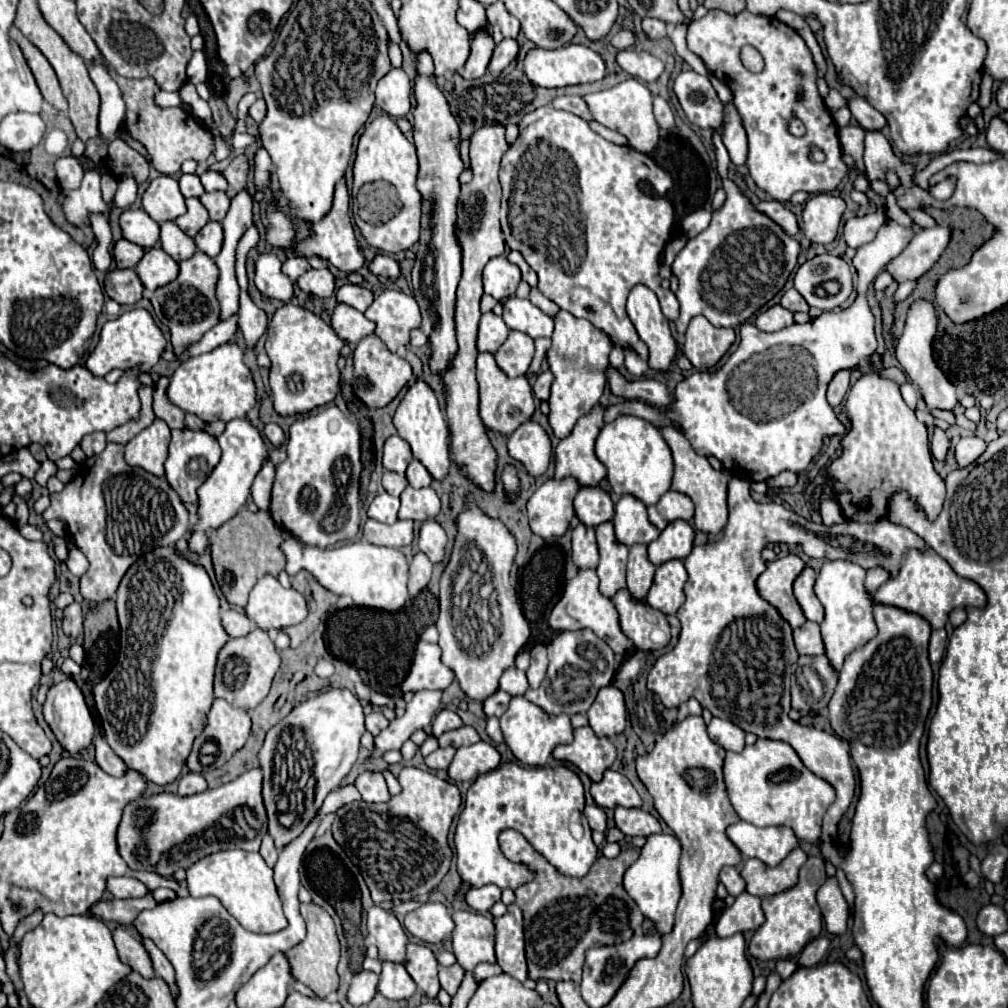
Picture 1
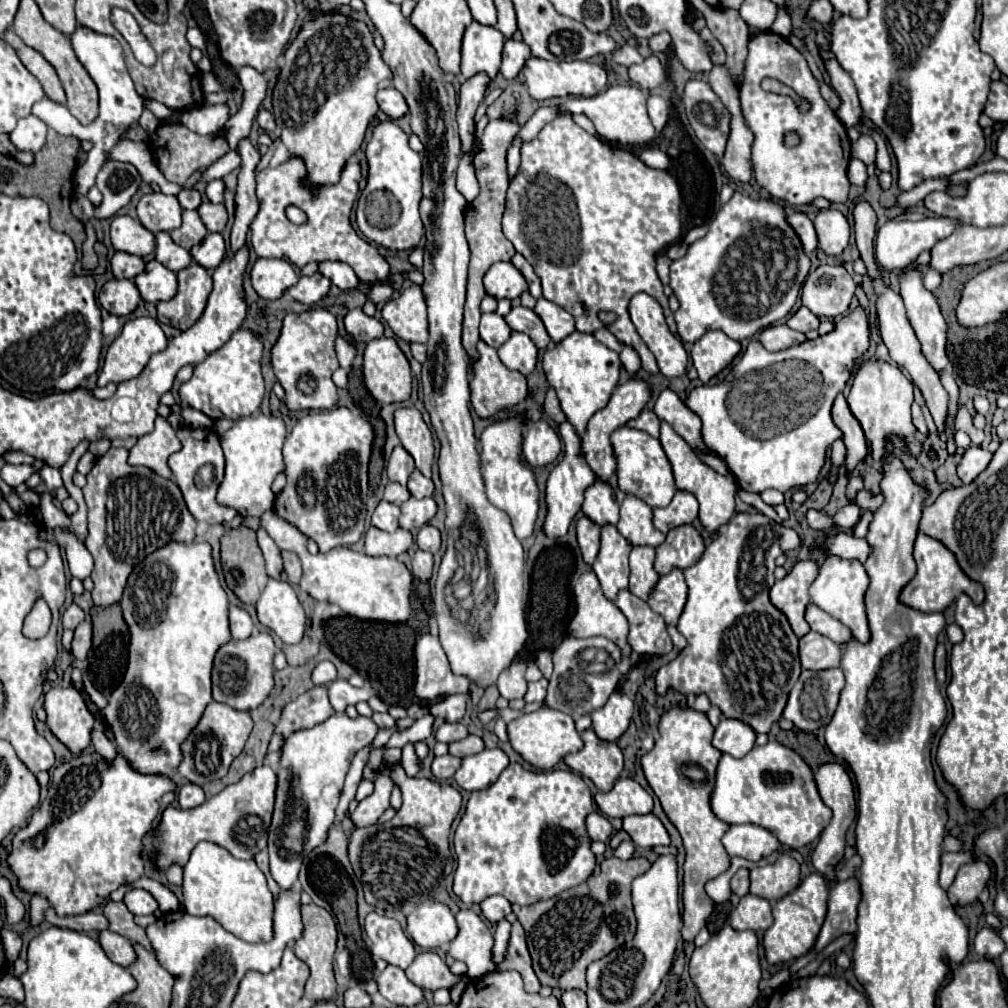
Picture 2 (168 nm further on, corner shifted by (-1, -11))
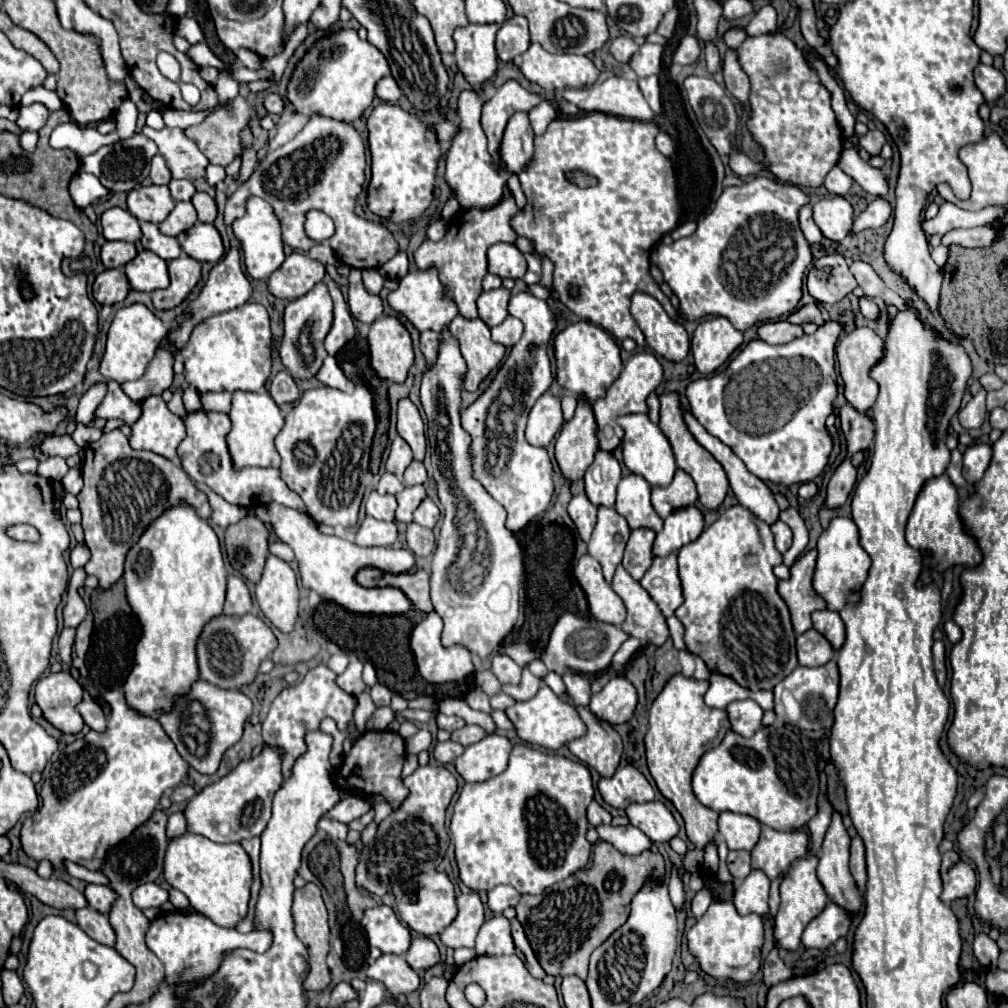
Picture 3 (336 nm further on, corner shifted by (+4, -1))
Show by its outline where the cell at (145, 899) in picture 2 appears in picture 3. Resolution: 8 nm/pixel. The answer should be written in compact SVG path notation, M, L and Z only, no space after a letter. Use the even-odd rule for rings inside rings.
M148 882L148 884L140 884L136 886L136 890L132 890L132 902L144 910L144 908L158 908L162 902L168 900L168 890L164 890L162 886Z

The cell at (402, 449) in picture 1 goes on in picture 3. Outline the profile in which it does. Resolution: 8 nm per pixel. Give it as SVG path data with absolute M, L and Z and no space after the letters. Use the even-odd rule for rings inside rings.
M396 436L392 440L392 444L390 444L390 454L388 454L388 460L386 460L386 470L396 474L398 478L402 478L402 474L408 468L410 462L412 462L410 446L400 436Z

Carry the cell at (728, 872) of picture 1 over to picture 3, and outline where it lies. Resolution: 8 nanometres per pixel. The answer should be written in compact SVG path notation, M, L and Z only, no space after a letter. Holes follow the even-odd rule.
M734 850L726 858L728 870L734 876L734 882L742 882L750 874L750 852L746 850Z

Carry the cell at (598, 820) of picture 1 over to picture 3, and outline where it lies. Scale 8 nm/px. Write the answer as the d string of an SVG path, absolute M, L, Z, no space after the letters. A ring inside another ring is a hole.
M592 800L590 806L588 806L588 822L590 822L590 826L596 828L600 824L610 824L610 820L612 820L612 816L596 800Z

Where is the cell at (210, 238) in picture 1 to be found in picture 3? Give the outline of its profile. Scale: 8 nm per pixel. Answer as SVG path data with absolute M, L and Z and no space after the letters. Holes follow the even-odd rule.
M196 222L190 230L186 230L184 234L178 236L178 242L180 242L182 250L198 262L216 264L224 254L222 238L220 238L218 230L214 228L214 224Z

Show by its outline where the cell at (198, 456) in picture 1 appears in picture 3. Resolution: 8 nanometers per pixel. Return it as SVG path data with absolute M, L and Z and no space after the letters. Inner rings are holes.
M192 412L184 418L186 426L186 438L178 446L178 458L182 464L182 470L192 478L192 482L202 482L208 488L212 488L216 494L220 494L226 502L236 506L264 506L270 500L296 508L304 512L304 504L298 494L294 494L282 480L278 468L246 468L240 470L240 474L234 474L232 460L226 446L226 432L230 430L230 418L220 412Z

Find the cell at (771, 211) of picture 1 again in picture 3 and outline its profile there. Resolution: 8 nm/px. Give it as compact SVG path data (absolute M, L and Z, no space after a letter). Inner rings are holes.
M810 204L800 208L800 228L802 228L802 232L804 232L804 236L806 236L806 240L808 240L810 244L822 240L822 232L820 232L820 228L814 224L814 220L812 220L812 206L810 206Z

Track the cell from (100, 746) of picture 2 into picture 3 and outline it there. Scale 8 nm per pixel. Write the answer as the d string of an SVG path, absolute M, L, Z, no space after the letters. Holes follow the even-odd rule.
M88 692L84 694L84 700L76 706L76 710L80 712L80 716L84 718L84 722L86 722L92 730L96 730L96 732L104 732L104 730L106 730L104 712L102 712L102 708L90 698Z

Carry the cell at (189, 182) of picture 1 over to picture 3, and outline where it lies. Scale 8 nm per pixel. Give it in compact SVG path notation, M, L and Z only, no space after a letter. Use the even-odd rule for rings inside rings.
M170 180L168 188L170 188L174 200L190 200L196 192L196 188L190 180Z

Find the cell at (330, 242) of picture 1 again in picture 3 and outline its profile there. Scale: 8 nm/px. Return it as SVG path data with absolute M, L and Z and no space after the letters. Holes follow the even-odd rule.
M312 116L298 136L294 136L288 144L278 146L258 162L254 174L228 198L224 220L226 224L232 224L234 216L244 216L244 202L258 196L274 208L274 214L282 226L284 244L292 246L294 250L308 252L316 242L304 232L304 214L310 208L318 208L334 220L336 232L330 248L336 252L340 262L358 270L380 268L384 262L396 256L398 242L386 226L362 220L354 214L354 198L364 184L364 166L364 144L352 124Z

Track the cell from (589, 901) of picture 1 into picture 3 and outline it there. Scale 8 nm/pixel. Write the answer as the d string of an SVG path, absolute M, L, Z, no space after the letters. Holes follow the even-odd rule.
M596 842L594 844L594 856L596 856L596 860L592 862L592 868L578 870L570 878L566 878L566 880L550 886L548 890L544 890L540 896L524 894L518 902L518 906L516 906L516 918L524 926L526 938L530 940L530 946L532 946L532 950L534 950L534 954L536 954L536 958L538 958L538 962L544 968L546 974L552 974L552 976L574 974L574 976L584 980L586 974L588 974L590 954L614 930L618 930L626 922L628 912L630 912L630 900L638 892L638 888L642 886L646 876L650 876L650 874L664 876L664 872L666 872L664 858L660 854L650 852L650 850L644 850L642 854L636 854L636 856L626 856L626 854L620 854L608 842Z

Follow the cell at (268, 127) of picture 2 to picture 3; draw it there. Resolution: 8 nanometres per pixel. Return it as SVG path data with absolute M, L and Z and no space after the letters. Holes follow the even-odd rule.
M268 92L268 96L264 98L264 108L268 114L280 114L284 108L284 102L276 92Z

